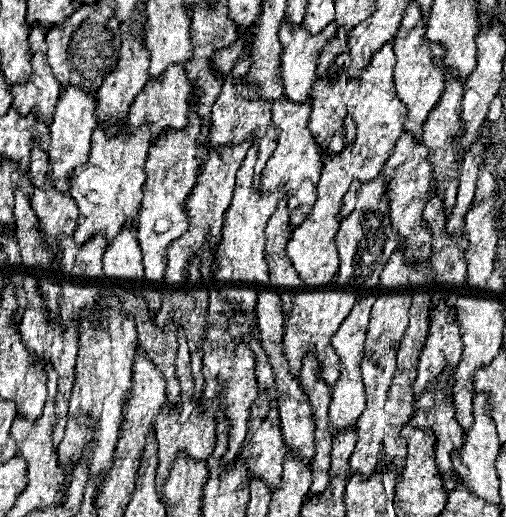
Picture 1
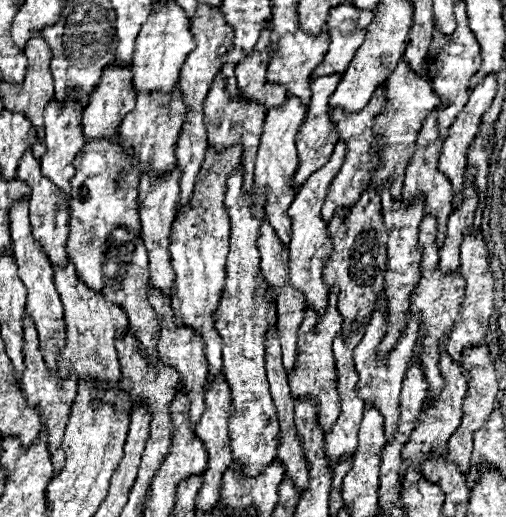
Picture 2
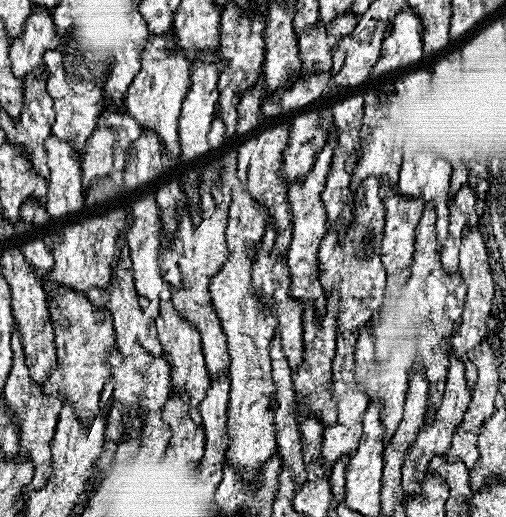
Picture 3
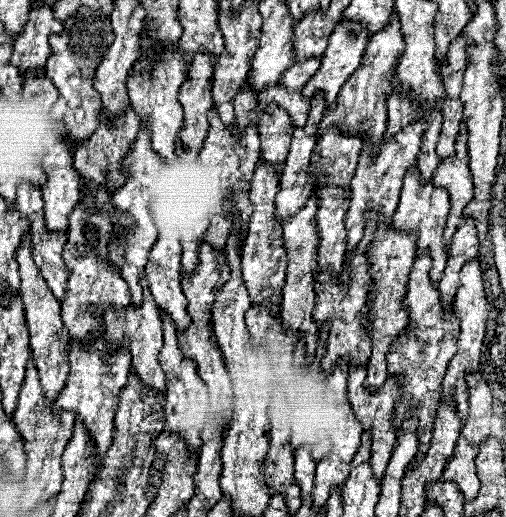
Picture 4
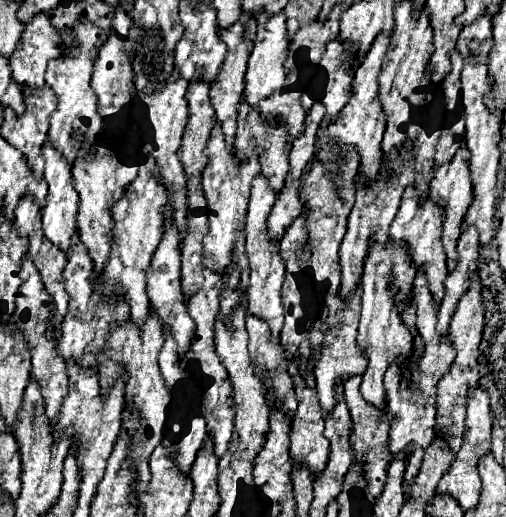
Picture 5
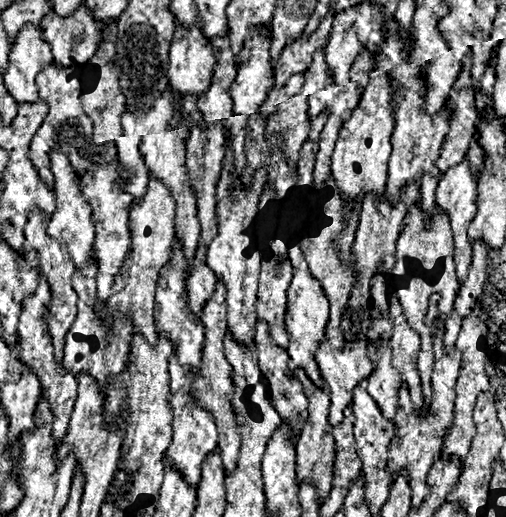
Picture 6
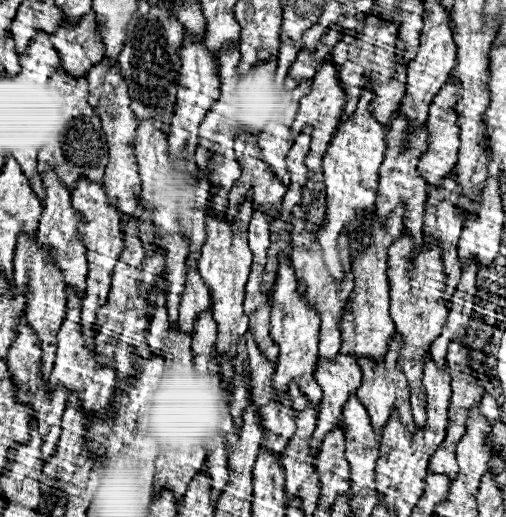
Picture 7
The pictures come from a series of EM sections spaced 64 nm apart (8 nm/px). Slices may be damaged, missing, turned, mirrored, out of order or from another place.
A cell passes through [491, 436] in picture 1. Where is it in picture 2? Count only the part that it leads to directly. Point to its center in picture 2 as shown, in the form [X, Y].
[490, 504]

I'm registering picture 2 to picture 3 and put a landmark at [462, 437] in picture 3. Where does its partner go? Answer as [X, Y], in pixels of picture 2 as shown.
[458, 451]

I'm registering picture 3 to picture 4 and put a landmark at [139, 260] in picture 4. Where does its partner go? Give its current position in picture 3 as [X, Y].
[121, 249]

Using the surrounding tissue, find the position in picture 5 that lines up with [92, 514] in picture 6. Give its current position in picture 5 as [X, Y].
[83, 516]

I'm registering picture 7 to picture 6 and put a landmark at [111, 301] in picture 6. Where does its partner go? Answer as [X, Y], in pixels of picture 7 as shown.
[102, 303]

